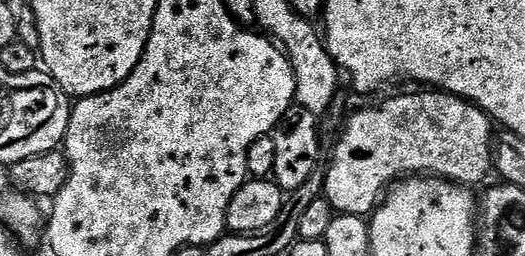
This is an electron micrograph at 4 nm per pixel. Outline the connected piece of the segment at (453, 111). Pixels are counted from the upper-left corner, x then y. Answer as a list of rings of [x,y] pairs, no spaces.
[[[424,88],[419,92],[421,94],[400,94],[397,98],[388,98],[381,106],[368,106],[349,116],[348,123],[332,150],[332,163],[324,174],[322,194],[336,214],[371,215],[385,188],[409,176],[445,178],[457,186],[476,188],[490,174],[494,137],[492,119],[465,98],[446,94],[435,88]]]

